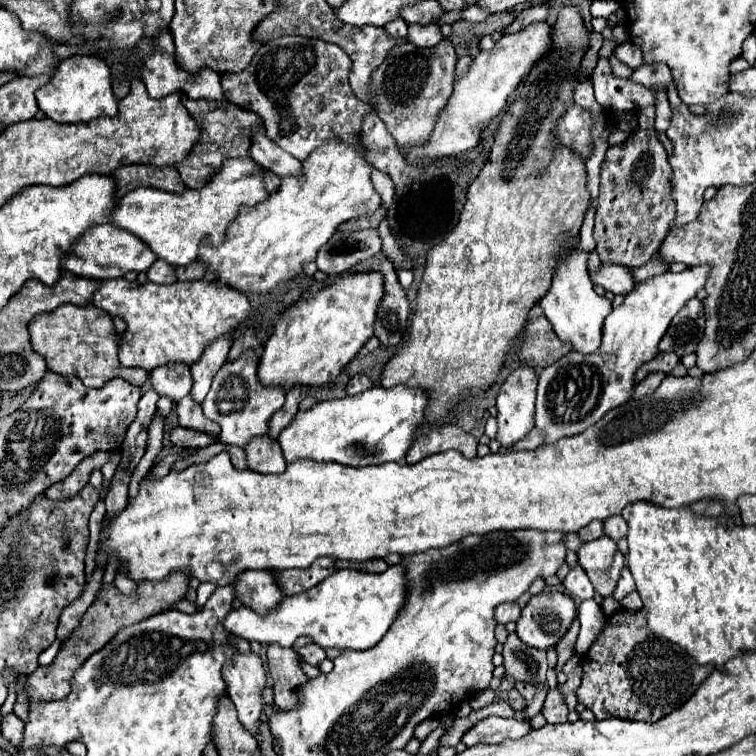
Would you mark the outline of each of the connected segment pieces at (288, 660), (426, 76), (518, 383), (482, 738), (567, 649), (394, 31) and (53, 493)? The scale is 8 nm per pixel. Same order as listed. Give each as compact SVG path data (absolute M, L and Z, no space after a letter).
M270 644L266 656L268 656L270 676L274 680L274 702L278 708L290 710L298 702L294 688L302 686L308 680L298 666L298 654L288 652L278 644Z
M448 38L434 48L420 48L418 54L410 54L410 46L400 44L392 48L382 66L372 74L372 86L376 90L376 112L384 120L388 132L404 152L408 146L428 140L438 112L444 108L448 94L452 94L456 70L456 52Z
M530 366L514 370L500 386L498 408L498 434L496 440L502 448L514 446L534 428L534 400L536 400L538 376Z
M488 716L480 720L476 726L472 726L462 742L466 746L476 746L476 744L500 744L506 738L524 738L532 730L528 720L522 718L500 718L500 716Z
M578 618L572 622L570 630L566 632L566 636L558 642L556 646L556 652L558 652L558 666L556 666L556 672L562 671L562 666L566 664L566 660L574 654L574 644L576 644L576 638L578 638L578 630L580 630L580 622Z
M396 18L394 22L388 22L384 26L384 30L386 30L386 34L390 38L404 38L406 36L406 28L408 28L408 24L402 18Z
M96 452L88 458L84 458L84 462L80 462L68 478L64 478L62 482L56 482L54 486L50 486L44 494L52 500L68 500L68 498L76 496L88 484L90 472L96 470L96 468L102 468L102 464L106 460L108 460L108 452Z

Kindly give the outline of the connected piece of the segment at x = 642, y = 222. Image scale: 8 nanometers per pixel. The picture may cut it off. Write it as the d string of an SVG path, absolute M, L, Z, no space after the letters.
M634 132L628 136L622 146L610 146L606 158L602 162L600 172L600 196L596 206L596 224L594 224L594 240L596 252L604 264L622 264L628 268L646 264L660 248L662 240L670 230L670 222L674 220L676 206L670 196L670 164L664 146L658 140L658 132Z

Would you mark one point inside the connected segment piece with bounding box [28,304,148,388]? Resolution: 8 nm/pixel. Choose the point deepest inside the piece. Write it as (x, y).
(79, 341)

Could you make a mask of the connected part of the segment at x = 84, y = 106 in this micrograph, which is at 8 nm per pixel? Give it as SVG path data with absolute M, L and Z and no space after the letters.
M74 54L60 62L52 80L36 92L38 108L58 124L88 122L118 114L118 98L112 92L112 70L98 54Z

